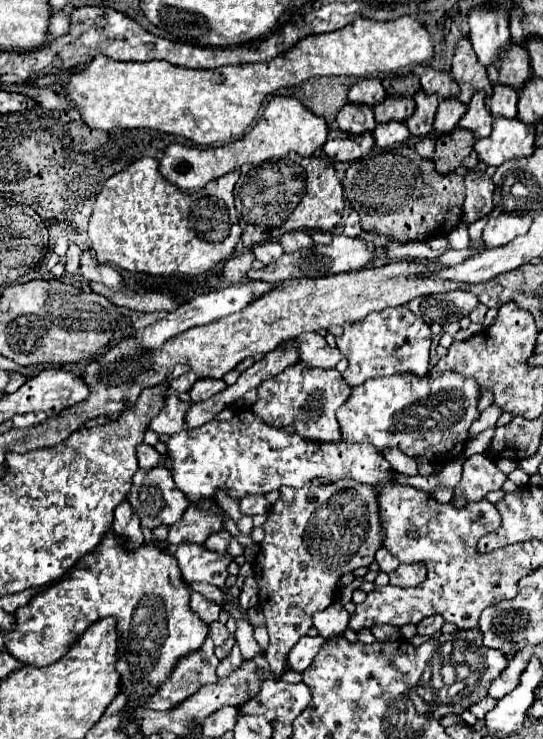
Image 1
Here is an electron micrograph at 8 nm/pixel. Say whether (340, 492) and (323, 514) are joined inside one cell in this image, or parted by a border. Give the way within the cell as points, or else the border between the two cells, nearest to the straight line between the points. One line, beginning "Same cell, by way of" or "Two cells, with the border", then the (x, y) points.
Same cell, by way of (334, 505)

